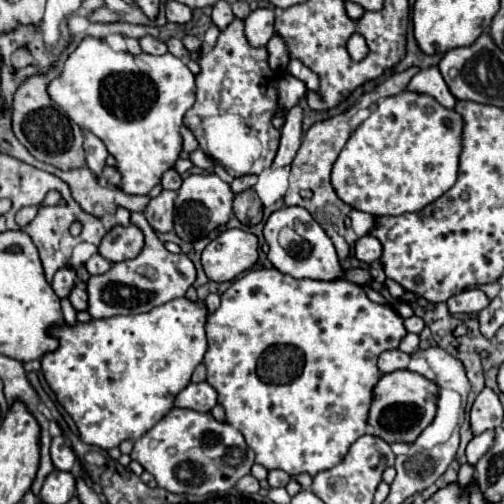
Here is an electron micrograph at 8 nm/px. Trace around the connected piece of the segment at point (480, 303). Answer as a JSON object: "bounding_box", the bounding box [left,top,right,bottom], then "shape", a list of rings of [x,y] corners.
{"bounding_box":[446,288,490,314],"shape":[[[468,288],[456,296],[450,296],[446,306],[452,314],[478,314],[490,304],[488,296],[480,288]]]}

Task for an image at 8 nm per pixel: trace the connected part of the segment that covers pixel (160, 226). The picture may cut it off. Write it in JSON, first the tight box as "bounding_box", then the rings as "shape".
{"bounding_box":[144,190,174,232],"shape":[[[162,190],[156,198],[150,200],[150,204],[144,210],[144,216],[148,224],[158,232],[170,232],[172,230],[172,216],[174,216],[174,190]]]}

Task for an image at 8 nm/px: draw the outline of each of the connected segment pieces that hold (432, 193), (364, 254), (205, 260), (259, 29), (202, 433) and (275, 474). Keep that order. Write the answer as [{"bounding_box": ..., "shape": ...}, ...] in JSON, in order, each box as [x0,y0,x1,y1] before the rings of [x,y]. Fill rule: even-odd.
[{"bounding_box":[332,90,464,216],"shape":[[[404,90],[376,102],[370,116],[352,132],[332,168],[338,198],[372,216],[418,212],[446,194],[458,178],[464,120],[432,96]]]},{"bounding_box":[354,234,382,264],"shape":[[[372,234],[362,236],[362,238],[356,242],[354,250],[356,250],[356,258],[358,258],[360,262],[366,262],[366,264],[372,264],[372,262],[380,260],[380,256],[382,256],[382,244],[380,244],[380,240],[378,240],[376,236],[372,236]]]},{"bounding_box":[202,228,258,282],"shape":[[[230,228],[220,232],[202,252],[202,266],[210,280],[226,282],[250,270],[258,260],[258,238],[252,232]]]},{"bounding_box":[244,6,274,48],"shape":[[[268,6],[256,8],[250,12],[250,16],[244,22],[246,22],[248,42],[256,48],[266,46],[274,34],[274,12],[272,12],[272,8],[268,8]]]},{"bounding_box":[130,408,254,494],"shape":[[[172,408],[152,430],[148,430],[142,438],[138,438],[134,442],[130,458],[140,462],[144,470],[148,470],[156,478],[158,486],[168,488],[168,492],[176,492],[176,494],[208,494],[208,492],[228,490],[236,484],[236,480],[250,474],[250,468],[254,464],[254,452],[252,448],[248,448],[244,436],[236,428],[232,428],[226,422],[214,420],[212,414],[202,414],[182,408]],[[170,446],[176,448],[174,454],[168,454]]]},{"bounding_box":[268,470,290,488],"shape":[[[270,470],[268,472],[268,484],[270,484],[270,488],[286,486],[288,482],[290,482],[290,476],[284,470]]]}]

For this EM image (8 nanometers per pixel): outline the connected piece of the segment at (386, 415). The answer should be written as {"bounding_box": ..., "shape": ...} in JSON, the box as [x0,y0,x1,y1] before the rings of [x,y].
{"bounding_box":[368,370,438,442],"shape":[[[396,370],[390,374],[382,374],[378,384],[372,390],[372,406],[368,412],[370,434],[382,438],[384,442],[414,442],[422,430],[434,420],[438,406],[438,386],[412,372],[412,370]]]}

